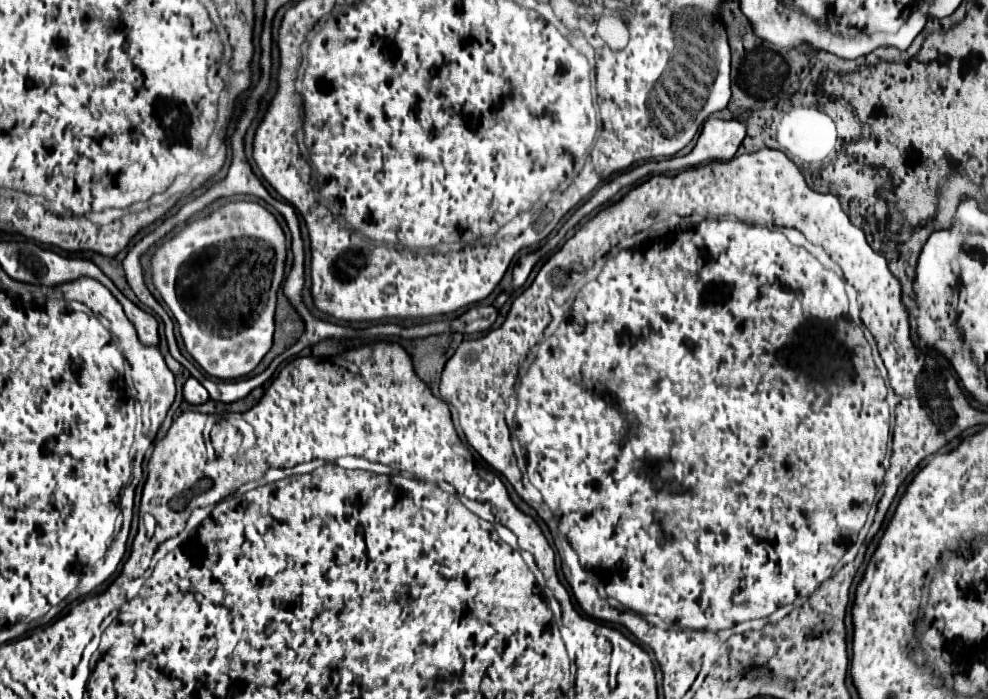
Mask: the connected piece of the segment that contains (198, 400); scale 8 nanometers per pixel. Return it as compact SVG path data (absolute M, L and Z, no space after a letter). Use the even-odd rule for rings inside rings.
M188 378L184 384L184 400L190 404L204 404L208 400L208 392L206 388L196 380L196 378Z

